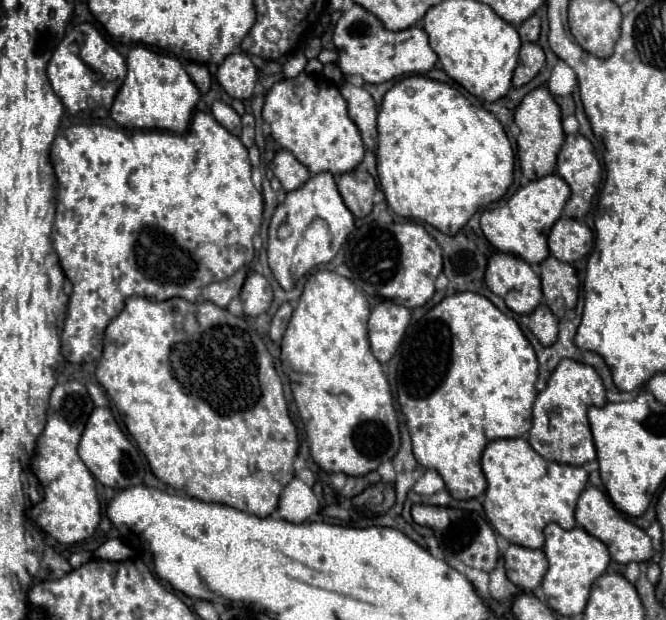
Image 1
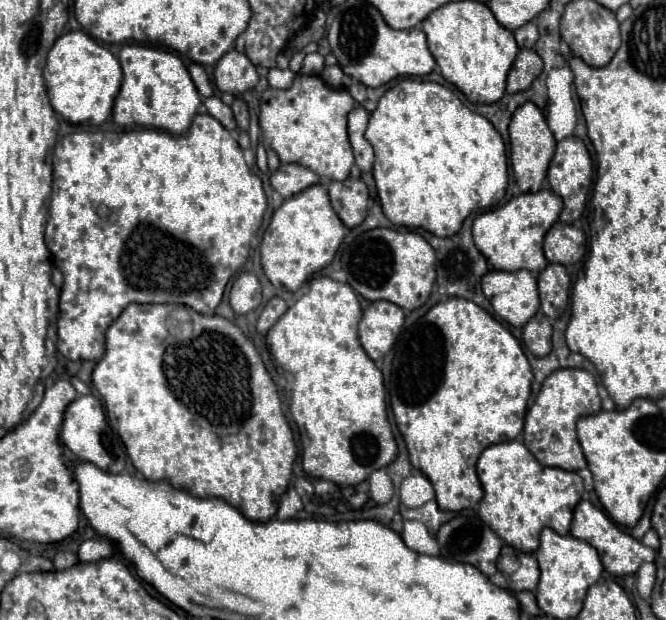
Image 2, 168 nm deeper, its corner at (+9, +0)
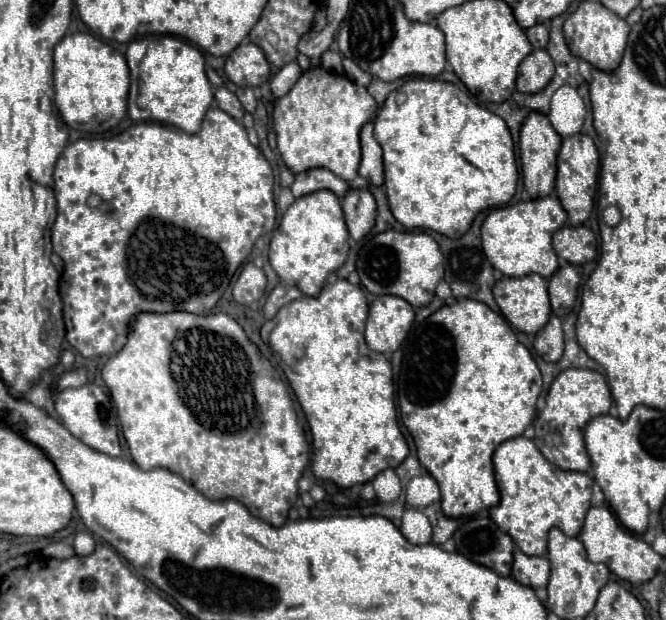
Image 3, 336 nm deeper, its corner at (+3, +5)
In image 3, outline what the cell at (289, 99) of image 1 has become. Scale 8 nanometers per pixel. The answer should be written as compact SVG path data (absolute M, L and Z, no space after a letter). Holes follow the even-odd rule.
M324 68L306 70L296 86L274 104L278 152L294 174L310 168L328 168L346 182L352 182L360 166L360 130L372 120L374 112L376 102L364 86L354 84L346 76L330 74Z

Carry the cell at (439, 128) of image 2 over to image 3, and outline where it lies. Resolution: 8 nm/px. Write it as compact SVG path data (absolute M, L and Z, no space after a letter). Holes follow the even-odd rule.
M410 77L400 86L400 104L392 92L374 120L374 138L384 150L384 188L394 218L404 228L424 228L448 238L464 236L478 212L508 204L516 194L518 168L514 142L506 122L490 110L472 104L470 96L450 82Z

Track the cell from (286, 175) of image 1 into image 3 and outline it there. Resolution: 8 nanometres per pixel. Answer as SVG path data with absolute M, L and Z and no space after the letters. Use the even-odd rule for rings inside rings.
M312 168L312 170L296 174L296 180L294 180L294 184L292 184L290 190L292 190L292 194L296 198L312 194L316 190L330 190L338 198L342 198L350 190L350 184L346 180L338 178L336 174L332 174L326 168Z

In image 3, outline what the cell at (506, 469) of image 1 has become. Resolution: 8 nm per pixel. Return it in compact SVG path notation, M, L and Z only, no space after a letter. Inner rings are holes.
M526 436L500 444L494 452L496 482L500 486L500 504L492 508L490 518L510 534L524 554L546 554L550 528L560 528L568 536L578 536L590 508L592 478L584 472L566 472L550 464Z

